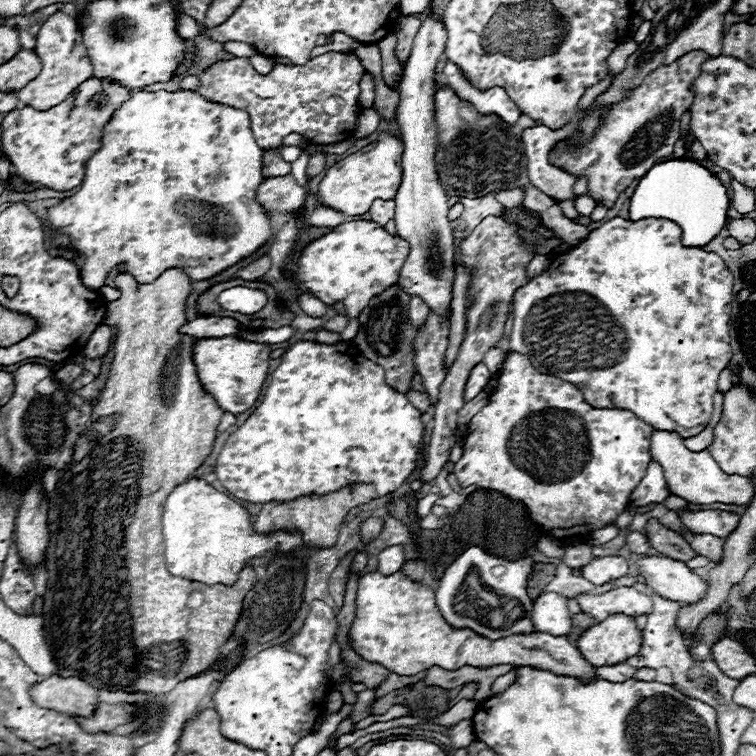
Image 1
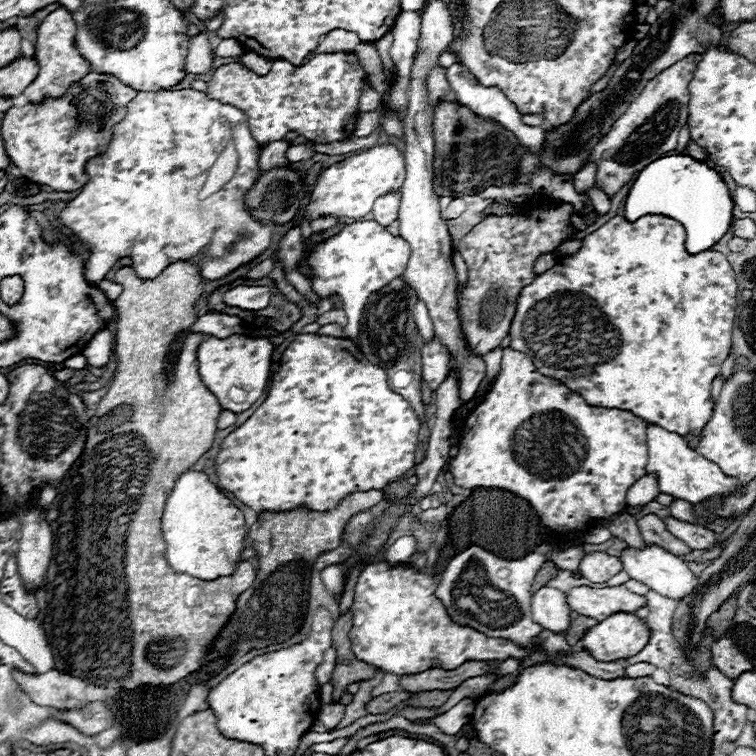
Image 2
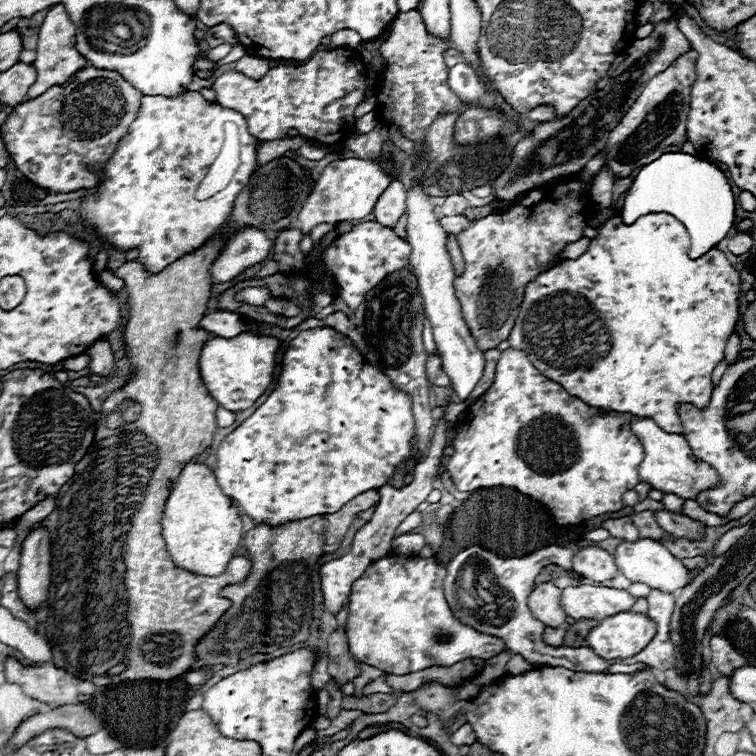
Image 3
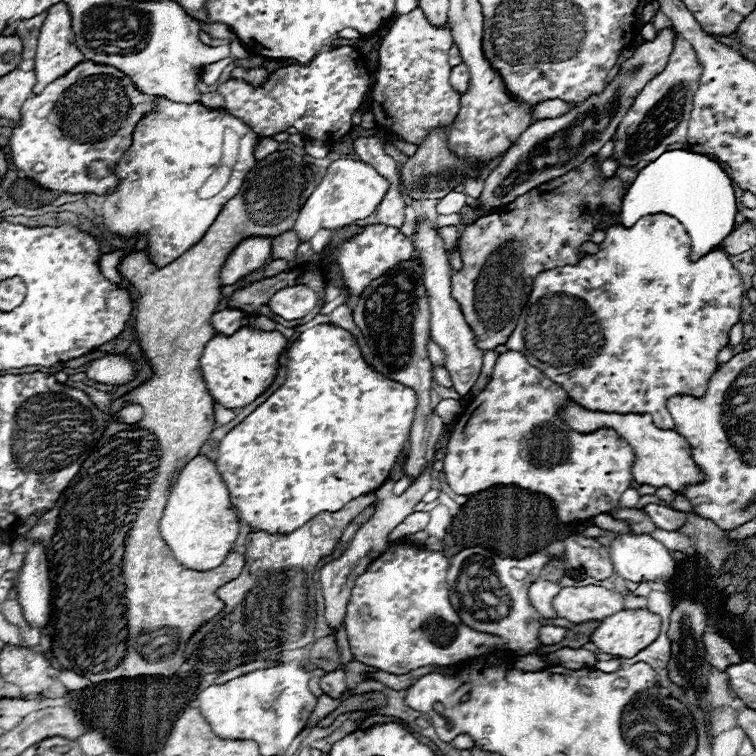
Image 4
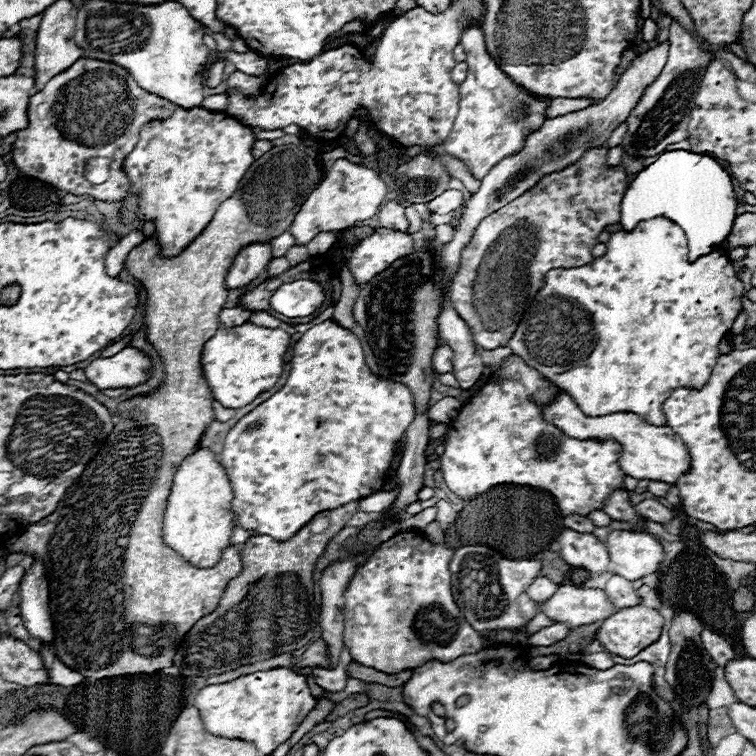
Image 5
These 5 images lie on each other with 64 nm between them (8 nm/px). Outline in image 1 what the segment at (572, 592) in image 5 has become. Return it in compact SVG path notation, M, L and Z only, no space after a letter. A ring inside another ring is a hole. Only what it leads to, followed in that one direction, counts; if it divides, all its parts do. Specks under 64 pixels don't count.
M622 586L604 594L578 594L576 596L582 612L594 614L598 622L606 620L612 614L626 614L626 616L642 616L652 614L652 596L638 592L634 588Z

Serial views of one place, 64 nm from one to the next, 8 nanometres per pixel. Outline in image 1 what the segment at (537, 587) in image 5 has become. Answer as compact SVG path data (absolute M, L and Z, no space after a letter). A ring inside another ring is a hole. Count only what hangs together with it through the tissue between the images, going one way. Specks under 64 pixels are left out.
M540 594L534 600L532 622L536 632L546 632L552 636L568 636L572 628L572 616L566 606L566 598L558 594Z

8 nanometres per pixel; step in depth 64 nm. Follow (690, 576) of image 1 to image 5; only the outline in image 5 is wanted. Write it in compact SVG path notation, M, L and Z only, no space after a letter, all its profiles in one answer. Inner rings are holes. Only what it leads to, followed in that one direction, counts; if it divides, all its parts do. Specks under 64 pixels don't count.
M614 530L606 548L612 560L612 570L626 580L640 580L652 572L660 570L666 554L662 544L648 532L626 532Z

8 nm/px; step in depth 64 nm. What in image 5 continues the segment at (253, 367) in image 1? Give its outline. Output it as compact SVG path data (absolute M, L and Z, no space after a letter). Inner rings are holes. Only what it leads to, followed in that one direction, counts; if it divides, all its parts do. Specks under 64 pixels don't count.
M250 322L236 326L234 330L220 328L214 338L204 344L200 360L214 400L226 408L242 408L250 404L258 394L270 390L282 374L282 358L288 346L290 334L280 328L262 328Z

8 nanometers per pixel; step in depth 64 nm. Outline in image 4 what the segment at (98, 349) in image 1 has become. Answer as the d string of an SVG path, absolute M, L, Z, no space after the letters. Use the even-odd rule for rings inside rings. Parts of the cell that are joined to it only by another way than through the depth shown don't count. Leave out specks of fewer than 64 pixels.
M104 356L92 360L86 370L86 376L92 380L108 382L108 384L122 384L134 378L134 364L128 362L124 356Z

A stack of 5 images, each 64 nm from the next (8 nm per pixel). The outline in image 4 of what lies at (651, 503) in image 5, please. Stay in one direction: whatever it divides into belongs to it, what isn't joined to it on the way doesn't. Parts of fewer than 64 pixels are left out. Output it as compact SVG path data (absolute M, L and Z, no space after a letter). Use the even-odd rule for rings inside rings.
M648 504L644 508L646 514L650 514L652 522L662 528L662 530L668 530L668 532L676 532L678 528L682 528L686 524L686 514L684 512L678 512L674 508L668 508L668 506L656 506L656 504Z

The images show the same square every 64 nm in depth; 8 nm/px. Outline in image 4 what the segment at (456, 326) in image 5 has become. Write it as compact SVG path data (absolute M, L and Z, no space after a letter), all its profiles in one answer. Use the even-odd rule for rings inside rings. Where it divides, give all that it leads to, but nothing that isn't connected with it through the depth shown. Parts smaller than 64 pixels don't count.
M416 220L416 230L412 234L412 244L414 244L414 250L416 250L416 258L420 260L422 270L424 270L422 280L424 280L424 288L426 288L428 302L430 302L430 334L432 334L432 340L446 354L444 368L448 370L448 374L452 378L452 388L460 396L466 396L472 390L478 376L480 376L484 352L476 346L474 334L472 334L470 326L466 324L466 320L462 316L460 304L452 298L452 286L450 286L452 266L448 262L448 254L444 250L444 240L440 238L438 230L434 230L428 220Z

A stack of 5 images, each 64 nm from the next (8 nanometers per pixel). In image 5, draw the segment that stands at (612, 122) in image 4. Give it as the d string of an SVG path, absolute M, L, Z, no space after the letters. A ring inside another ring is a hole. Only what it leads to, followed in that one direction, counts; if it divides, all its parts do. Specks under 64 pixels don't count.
M664 40L664 42L658 42L656 46L648 48L646 52L638 54L632 60L632 64L620 74L618 84L614 86L614 90L606 98L602 98L582 110L576 110L576 112L570 112L570 114L564 114L558 118L548 118L536 132L526 136L526 142L520 152L500 160L482 178L480 190L464 206L464 214L460 218L460 224L456 226L454 240L450 244L440 246L438 262L444 268L446 284L450 284L452 276L460 268L462 246L466 246L466 242L470 242L470 234L472 234L474 226L478 226L478 222L482 218L486 218L486 214L492 214L494 210L498 210L498 208L506 206L508 202L512 202L514 198L522 196L526 190L536 186L542 176L552 174L552 172L560 172L564 168L568 168L570 164L578 162L588 148L598 148L604 144L604 140L610 138L610 134L618 128L618 124L622 124L628 118L630 110L638 104L638 98L642 96L644 88L650 86L650 82L654 82L654 78L658 78L658 74L666 66L668 48L670 48L670 42Z

